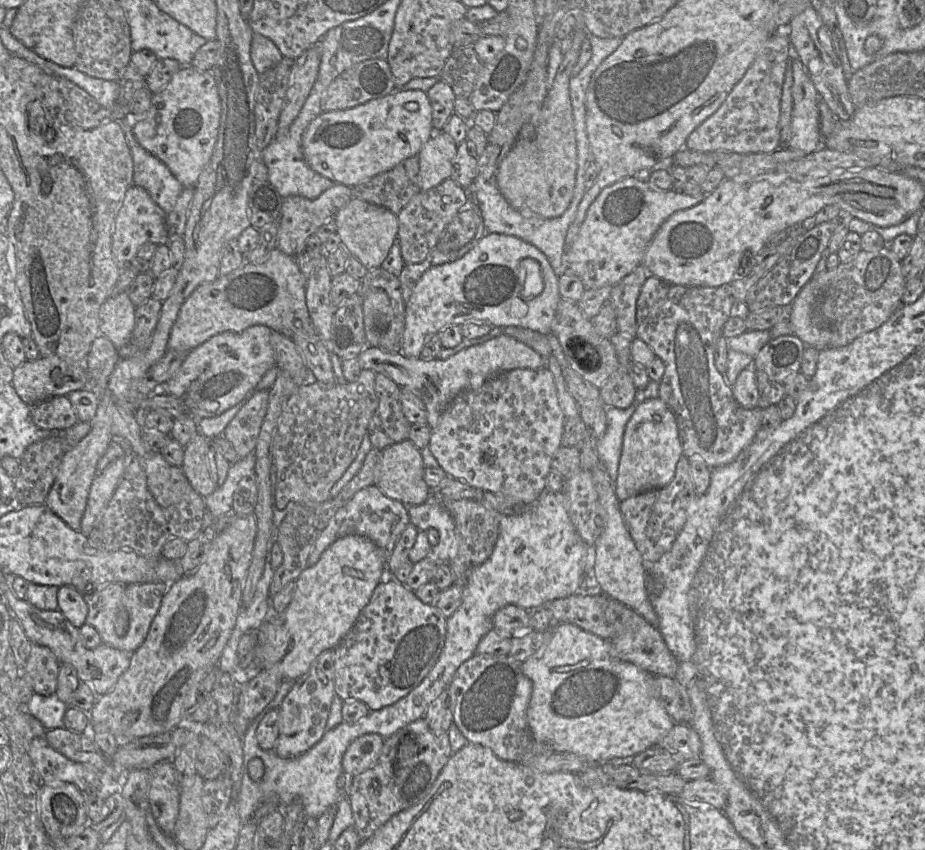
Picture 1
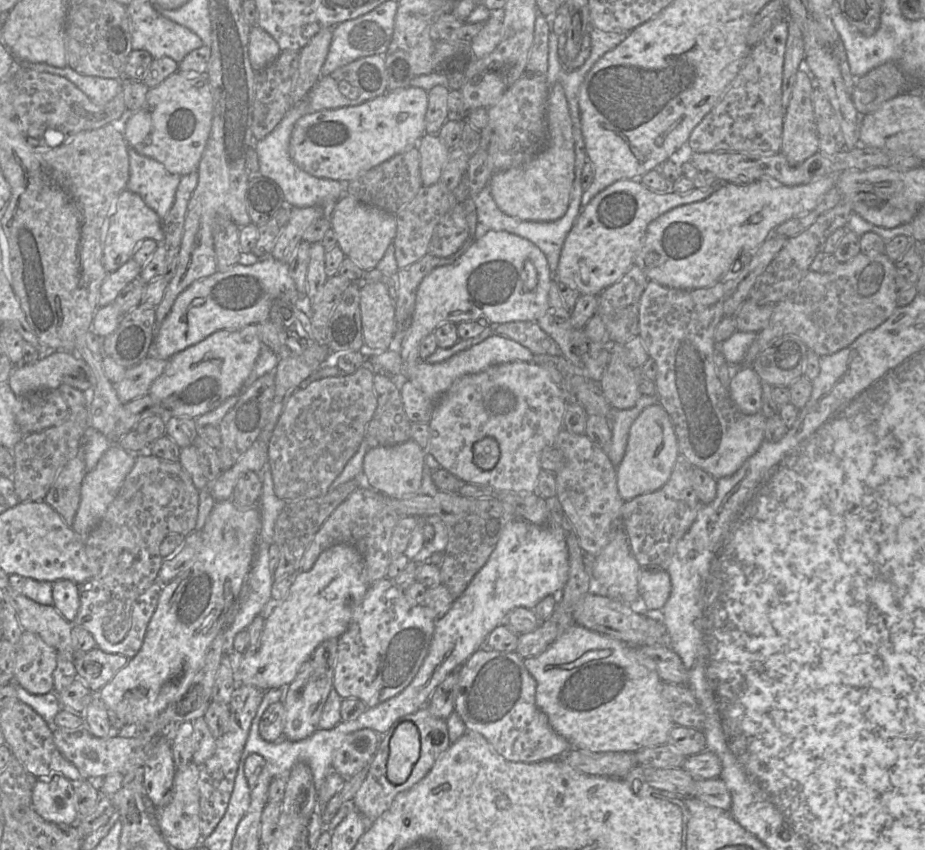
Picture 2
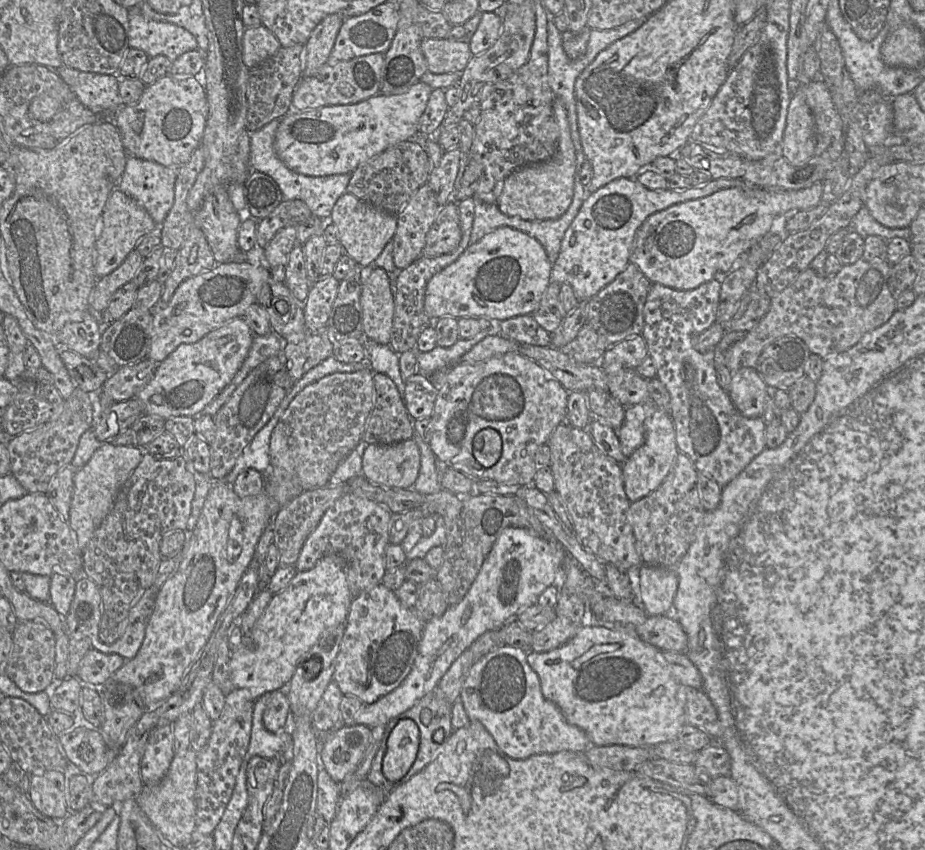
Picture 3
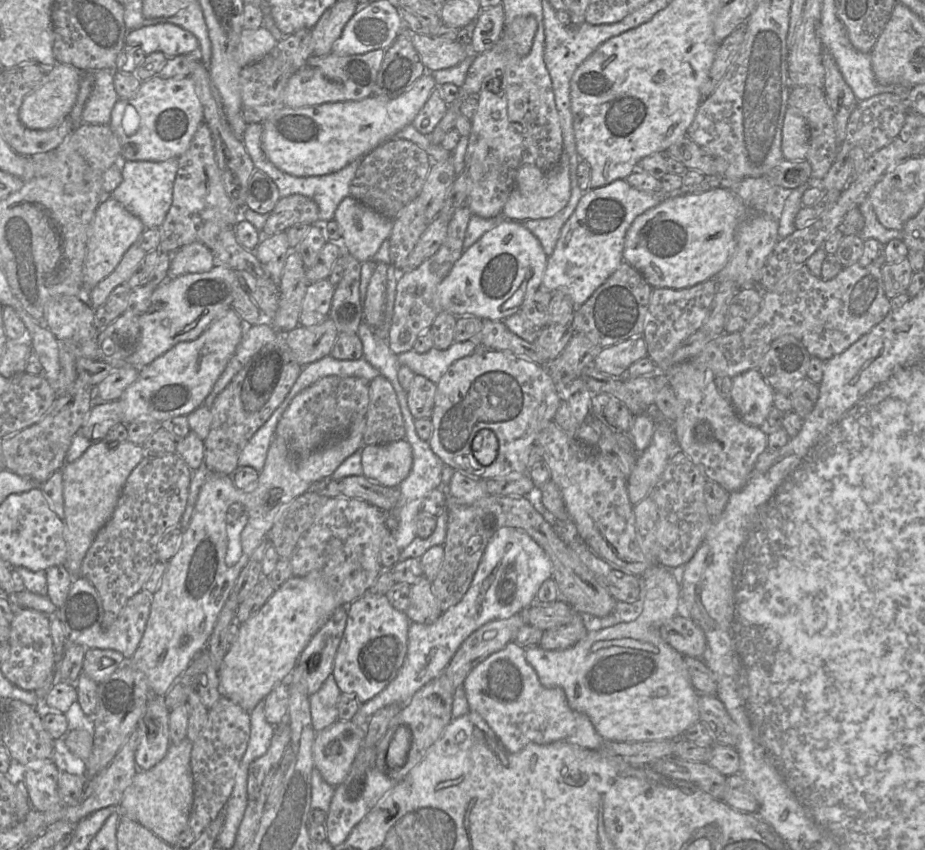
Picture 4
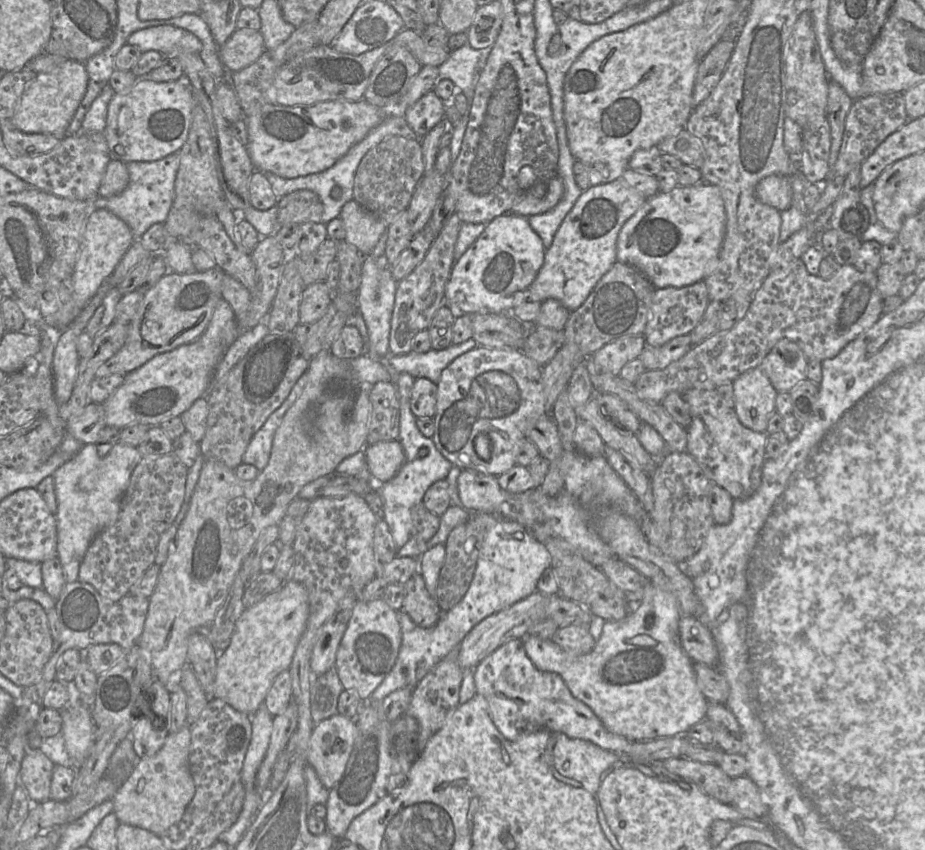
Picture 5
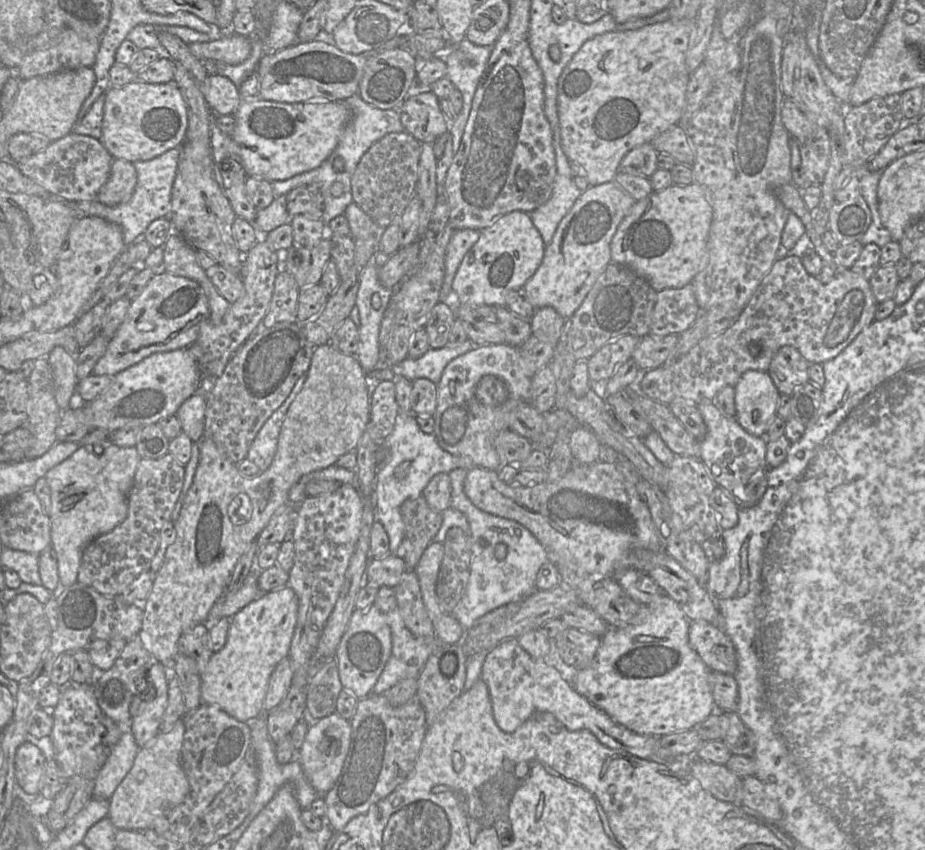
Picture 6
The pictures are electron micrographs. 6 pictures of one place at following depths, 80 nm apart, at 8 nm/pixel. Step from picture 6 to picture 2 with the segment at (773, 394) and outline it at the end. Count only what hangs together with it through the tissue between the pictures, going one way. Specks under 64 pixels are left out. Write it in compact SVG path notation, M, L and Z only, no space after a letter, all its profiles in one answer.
M751 366L735 369L729 383L729 393L742 413L753 415L761 412L762 383Z

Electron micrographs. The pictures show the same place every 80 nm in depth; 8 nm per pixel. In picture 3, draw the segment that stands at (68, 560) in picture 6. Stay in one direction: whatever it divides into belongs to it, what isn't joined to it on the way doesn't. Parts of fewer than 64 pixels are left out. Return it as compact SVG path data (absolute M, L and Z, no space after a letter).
M102 442L90 460L76 470L68 524L75 533L78 547L82 552L112 509L120 489L140 463L143 453L144 450L138 446Z

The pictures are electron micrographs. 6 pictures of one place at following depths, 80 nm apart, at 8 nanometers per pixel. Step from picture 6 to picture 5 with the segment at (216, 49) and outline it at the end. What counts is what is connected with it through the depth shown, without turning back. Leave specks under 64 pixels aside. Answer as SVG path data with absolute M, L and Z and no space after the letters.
M236 29L218 48L218 57L226 70L235 73L254 63L266 50L259 31Z

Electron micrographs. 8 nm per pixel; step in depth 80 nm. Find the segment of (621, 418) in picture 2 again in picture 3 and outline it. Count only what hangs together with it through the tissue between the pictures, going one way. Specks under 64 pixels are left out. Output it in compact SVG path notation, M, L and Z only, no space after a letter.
M652 400L625 407L625 418L617 430L617 436L626 458L644 443L644 422L656 408Z

